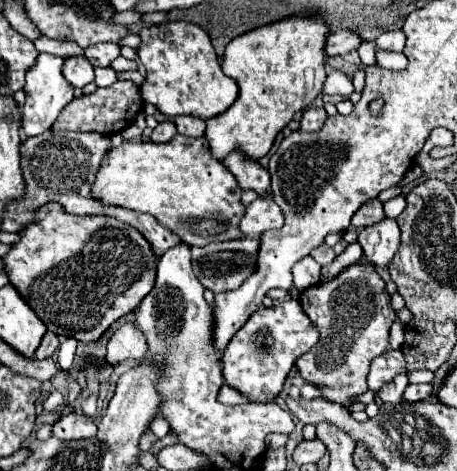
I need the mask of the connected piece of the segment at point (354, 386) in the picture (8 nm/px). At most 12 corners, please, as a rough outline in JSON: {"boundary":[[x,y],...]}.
{"boundary":[[372,263],[304,289],[320,341],[296,359],[324,399],[368,391],[396,313]]}

